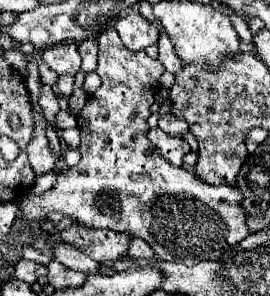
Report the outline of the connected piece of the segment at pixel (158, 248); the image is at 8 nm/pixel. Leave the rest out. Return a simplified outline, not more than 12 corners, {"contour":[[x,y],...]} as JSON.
{"contour":[[99,36],[81,162],[19,208],[143,238],[169,262],[251,232],[233,186],[147,140],[159,60]]}

